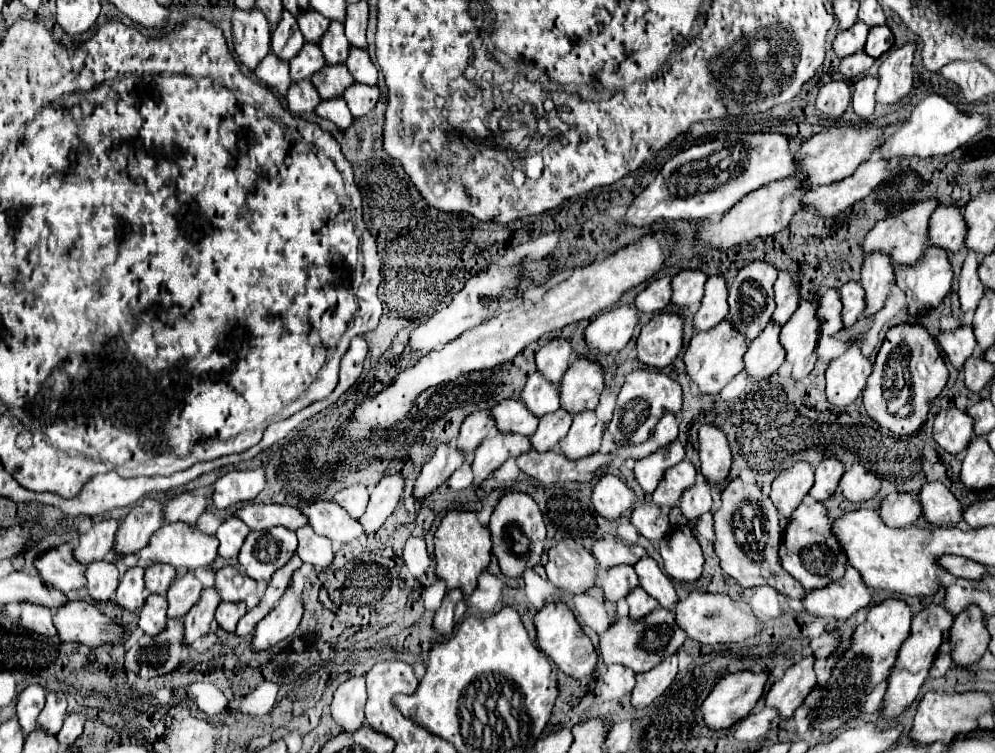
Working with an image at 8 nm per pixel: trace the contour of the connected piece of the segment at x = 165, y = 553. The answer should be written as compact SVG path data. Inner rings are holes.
M181 522L177 526L161 526L149 540L149 544L145 548L141 548L139 552L135 554L129 554L125 558L121 558L121 562L125 566L141 566L141 568L147 568L155 562L165 562L165 564L171 564L173 568L183 568L183 570L195 570L195 568L201 568L201 566L209 566L213 564L213 560L217 558L217 538L215 536L207 536L207 534L201 534L195 526L181 526Z

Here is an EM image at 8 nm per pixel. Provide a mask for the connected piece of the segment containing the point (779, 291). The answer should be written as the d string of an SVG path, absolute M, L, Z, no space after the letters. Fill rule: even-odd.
M781 272L775 282L775 304L777 306L775 306L775 312L771 318L779 326L783 326L799 306L799 290L797 290L793 278L785 272Z

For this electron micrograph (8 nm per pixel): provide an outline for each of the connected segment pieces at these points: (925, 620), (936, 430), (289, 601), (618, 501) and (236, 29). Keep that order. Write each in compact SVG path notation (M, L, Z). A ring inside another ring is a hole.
M935 604L927 606L917 616L913 616L911 636L903 642L899 656L897 656L897 662L895 662L895 668L891 670L891 676L887 680L887 692L885 692L883 706L881 706L881 716L885 720L893 720L893 718L901 716L913 704L913 700L917 698L919 688L923 686L923 682L929 674L929 668L937 656L937 650L943 644L951 624L953 624L953 616L943 606L935 606Z
M957 408L941 410L935 416L933 424L933 438L935 442L949 454L963 452L971 438L973 438L973 418L967 416L967 412L961 412Z
M289 588L277 602L277 606L257 624L251 640L251 650L253 652L263 652L287 636L291 636L303 616L303 604L301 598Z
M603 476L597 484L595 484L595 488L593 488L593 506L595 506L595 510L605 518L605 520L619 520L625 512L631 512L633 510L633 506L635 506L635 502L637 502L637 498L635 498L635 494L627 488L627 484L621 480L621 478L617 478L617 476Z
M261 10L233 12L233 48L239 60L249 68L255 70L257 64L271 52L271 26L265 22Z

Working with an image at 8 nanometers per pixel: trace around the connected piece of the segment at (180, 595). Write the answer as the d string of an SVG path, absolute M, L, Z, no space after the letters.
M191 572L177 576L167 594L169 618L177 618L177 620L185 618L185 614L199 602L201 590L203 590L203 584Z

